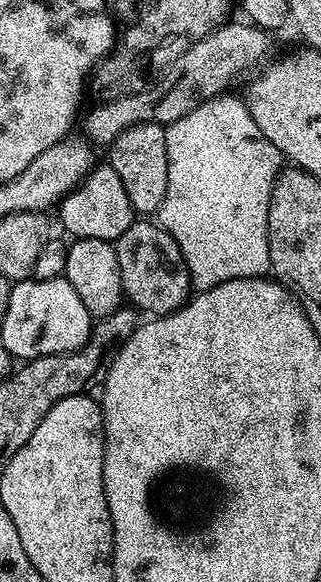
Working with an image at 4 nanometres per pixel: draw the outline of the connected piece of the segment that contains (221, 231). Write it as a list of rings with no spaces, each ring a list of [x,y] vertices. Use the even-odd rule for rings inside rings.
[[[222,94],[216,96],[213,100],[203,102],[191,114],[183,114],[173,124],[165,128],[165,141],[167,142],[167,194],[163,198],[161,207],[157,209],[155,216],[162,228],[175,238],[179,250],[185,259],[185,265],[189,271],[189,278],[192,287],[197,292],[206,292],[215,286],[219,286],[228,280],[235,278],[255,278],[256,276],[265,276],[270,271],[269,267],[269,231],[267,230],[267,214],[269,213],[269,199],[273,184],[277,181],[277,173],[283,167],[283,157],[271,142],[259,130],[255,118],[251,118],[249,106],[240,95],[229,96],[233,94]]]

